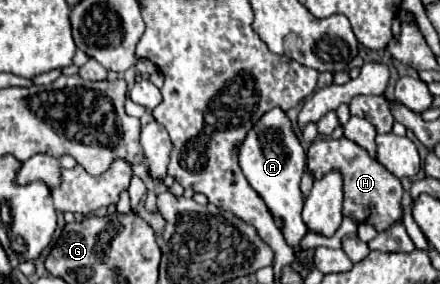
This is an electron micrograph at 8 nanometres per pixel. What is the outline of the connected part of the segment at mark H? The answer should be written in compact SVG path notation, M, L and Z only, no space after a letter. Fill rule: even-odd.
M318 139L312 141L308 147L308 171L314 175L316 181L320 181L326 173L338 171L344 179L344 207L342 213L350 217L356 225L368 223L378 233L386 231L394 223L402 223L404 211L402 211L402 183L398 177L388 173L376 159L368 155L366 149L352 143L350 139Z

